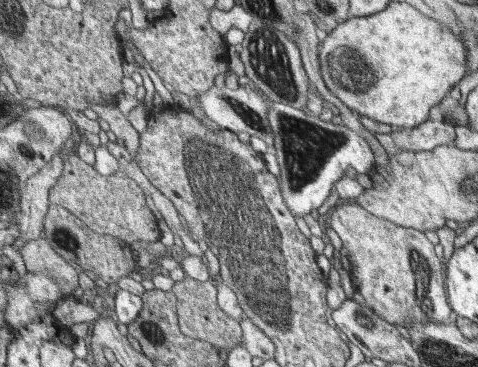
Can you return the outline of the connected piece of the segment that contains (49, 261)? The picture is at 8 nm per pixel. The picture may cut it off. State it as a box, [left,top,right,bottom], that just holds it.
[21,238,80,297]

